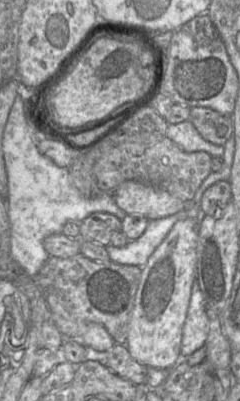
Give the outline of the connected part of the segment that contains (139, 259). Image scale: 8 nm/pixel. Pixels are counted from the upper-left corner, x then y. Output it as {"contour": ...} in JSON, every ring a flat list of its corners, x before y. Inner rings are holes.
{"contour":[[183,209,170,216,149,220,145,231,138,239,129,241,124,247,115,247,111,244,105,246,110,260,118,264,143,268,174,224,186,217,187,210]]}

